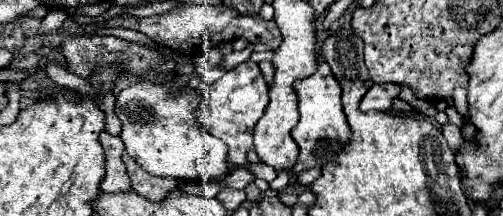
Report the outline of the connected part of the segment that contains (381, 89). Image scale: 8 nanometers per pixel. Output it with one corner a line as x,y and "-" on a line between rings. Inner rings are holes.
373,84
368,94
362,98
360,102
360,110
362,112
370,112
370,110
390,110
392,100
400,94
402,86
400,84

